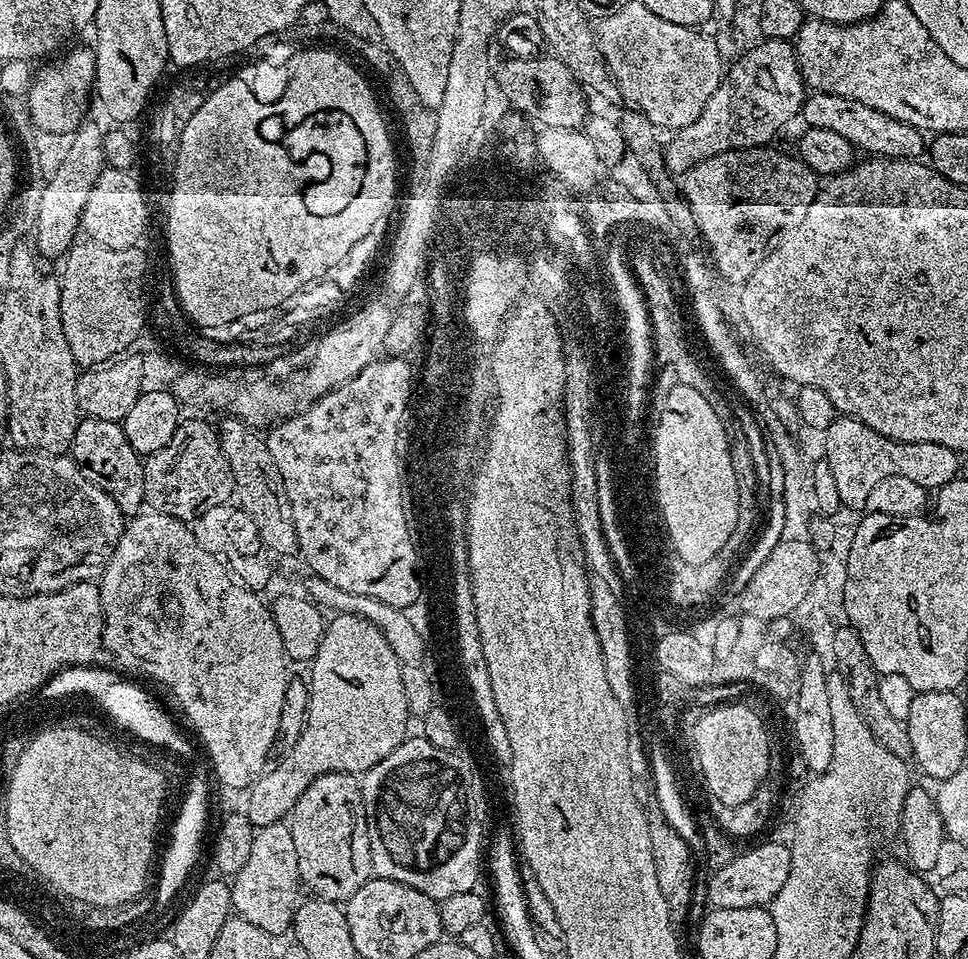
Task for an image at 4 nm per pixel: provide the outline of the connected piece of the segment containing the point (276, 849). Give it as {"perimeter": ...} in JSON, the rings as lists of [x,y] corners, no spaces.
{"perimeter":[[[287,823],[271,824],[254,831],[254,842],[250,842],[250,859],[236,876],[231,877],[232,907],[235,915],[241,916],[246,922],[252,922],[264,932],[277,934],[287,933],[292,926],[292,915],[296,913],[298,899],[296,895],[302,892],[300,875],[298,874],[298,857],[294,850],[294,838],[290,838]]]}

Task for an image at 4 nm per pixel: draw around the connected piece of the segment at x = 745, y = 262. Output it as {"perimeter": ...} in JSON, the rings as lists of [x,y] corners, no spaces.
{"perimeter":[[[776,146],[739,148],[714,154],[714,158],[706,158],[683,173],[681,180],[684,181],[678,184],[678,188],[684,191],[681,192],[682,198],[690,206],[690,214],[694,214],[699,239],[721,279],[729,285],[743,286],[750,274],[754,274],[754,270],[758,270],[758,266],[778,250],[781,242],[798,230],[806,210],[810,210],[810,202],[814,202],[822,187],[816,173],[804,164],[799,155],[787,156],[772,147]]]}

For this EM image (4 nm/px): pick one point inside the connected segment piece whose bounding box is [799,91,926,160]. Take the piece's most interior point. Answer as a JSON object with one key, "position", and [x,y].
{"position":[879,136]}

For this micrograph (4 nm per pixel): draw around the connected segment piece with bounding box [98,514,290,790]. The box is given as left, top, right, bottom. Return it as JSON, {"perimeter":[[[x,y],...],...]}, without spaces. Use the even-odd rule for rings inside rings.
{"perimeter":[[[141,514],[127,521],[124,533],[120,535],[116,543],[116,549],[112,551],[112,556],[104,567],[104,573],[98,578],[98,587],[104,611],[104,646],[108,649],[109,657],[113,661],[117,660],[126,671],[137,672],[138,675],[161,684],[176,699],[177,706],[184,711],[185,718],[192,723],[197,738],[204,743],[204,752],[212,763],[210,772],[215,779],[217,776],[226,787],[241,788],[241,790],[255,784],[265,771],[269,763],[268,755],[276,744],[276,736],[280,732],[278,718],[282,718],[282,694],[286,694],[286,686],[290,679],[290,673],[288,673],[290,664],[285,657],[282,634],[278,634],[278,626],[276,619],[272,617],[271,607],[267,603],[264,605],[257,593],[236,585],[227,576],[226,570],[210,554],[202,550],[201,546],[198,546],[191,527],[185,521],[159,514]]]}

